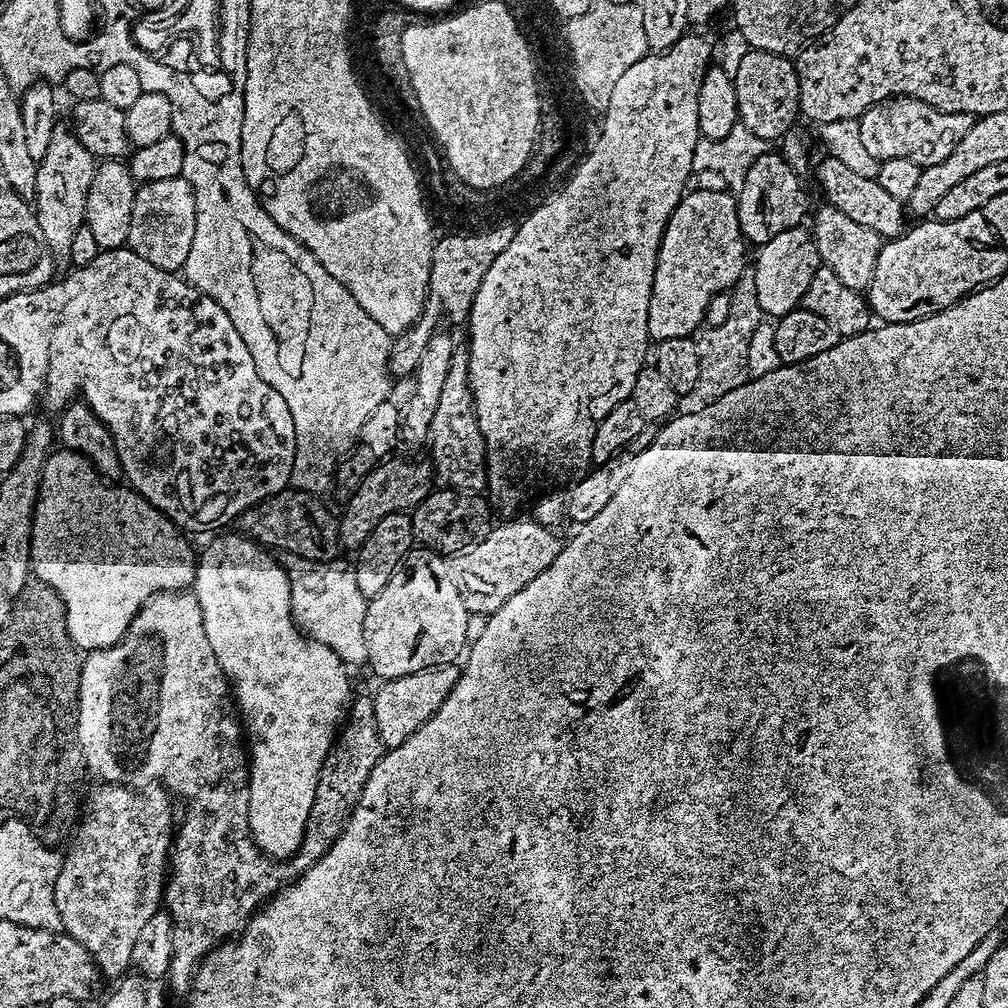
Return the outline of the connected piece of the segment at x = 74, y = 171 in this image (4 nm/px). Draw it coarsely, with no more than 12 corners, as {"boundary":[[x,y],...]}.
{"boundary":[[57,123],[34,211],[57,261],[85,227],[97,157]]}

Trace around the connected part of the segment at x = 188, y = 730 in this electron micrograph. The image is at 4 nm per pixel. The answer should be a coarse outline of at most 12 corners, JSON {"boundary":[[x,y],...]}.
{"boundary":[[195,591],[83,657],[80,755],[188,800],[166,984],[276,895]]}

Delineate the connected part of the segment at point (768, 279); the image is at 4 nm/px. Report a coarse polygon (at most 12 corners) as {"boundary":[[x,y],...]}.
{"boundary":[[805,227],[759,247],[758,304],[779,318],[799,307],[822,266]]}

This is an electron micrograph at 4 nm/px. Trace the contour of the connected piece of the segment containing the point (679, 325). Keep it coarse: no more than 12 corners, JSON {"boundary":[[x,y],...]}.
{"boundary":[[692,190],[662,234],[649,337],[692,336],[745,275],[731,191]]}

